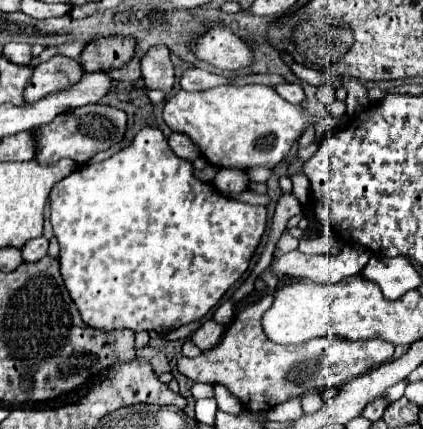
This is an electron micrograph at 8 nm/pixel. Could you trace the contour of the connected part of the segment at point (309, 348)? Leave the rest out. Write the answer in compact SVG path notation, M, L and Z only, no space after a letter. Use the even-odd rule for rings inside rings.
M265 296L259 302L241 308L213 348L203 350L197 358L181 356L177 360L179 372L195 382L223 384L243 404L249 404L253 412L267 412L285 400L305 396L313 390L325 390L333 386L339 388L351 378L361 376L393 358L395 346L379 338L351 342L339 336L323 336L303 344L275 344L261 328L261 316L271 304L273 296Z

